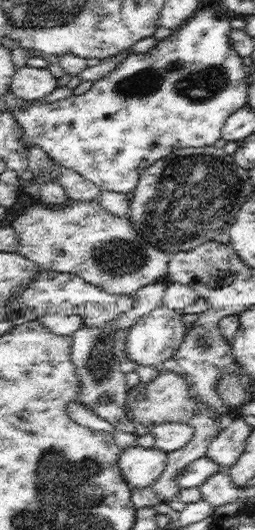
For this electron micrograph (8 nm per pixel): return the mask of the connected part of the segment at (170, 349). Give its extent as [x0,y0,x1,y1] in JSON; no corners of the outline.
[127,305,191,373]

